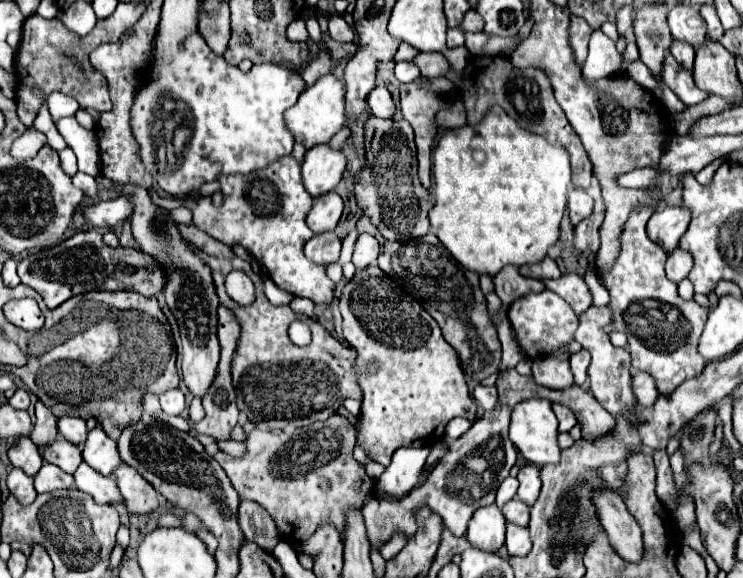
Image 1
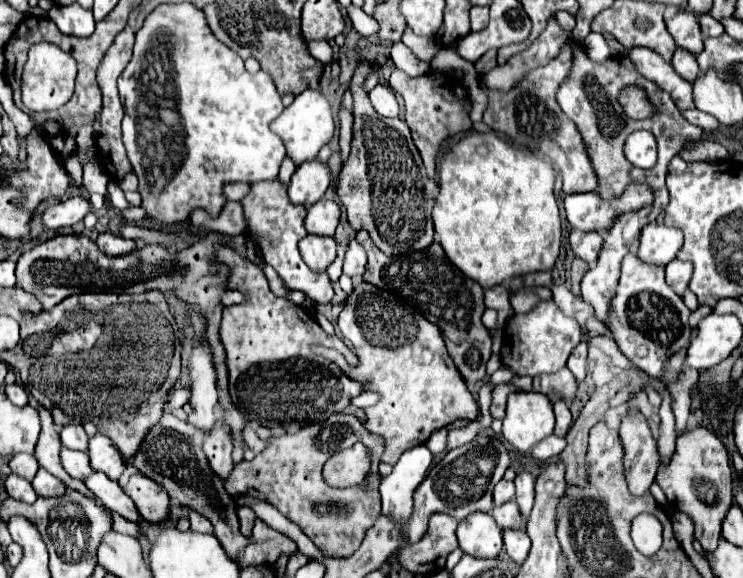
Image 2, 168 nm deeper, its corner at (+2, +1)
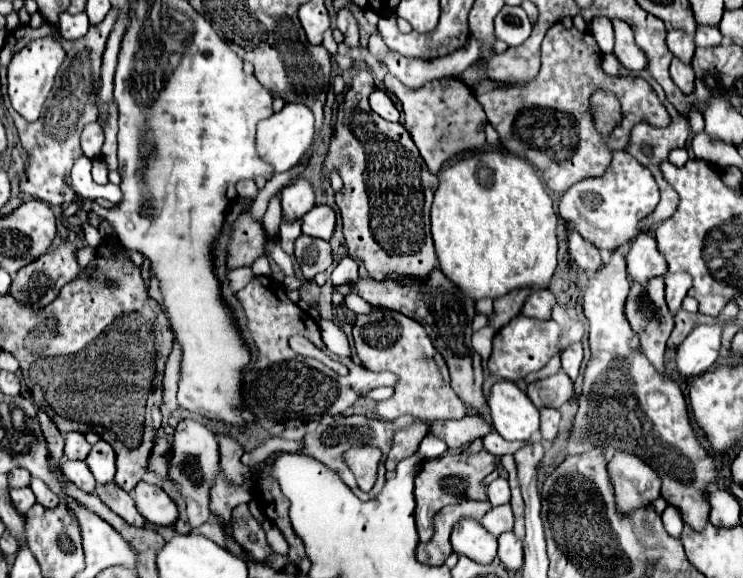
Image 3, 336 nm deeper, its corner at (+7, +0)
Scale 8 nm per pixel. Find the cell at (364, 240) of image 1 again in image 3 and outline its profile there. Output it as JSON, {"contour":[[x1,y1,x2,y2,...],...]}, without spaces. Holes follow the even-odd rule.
{"contour":[[349,256,337,264,337,268,331,272,333,284,351,284,359,280,359,266]]}

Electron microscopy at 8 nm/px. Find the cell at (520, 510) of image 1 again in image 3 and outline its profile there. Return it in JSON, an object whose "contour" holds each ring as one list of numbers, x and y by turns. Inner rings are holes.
{"contour":[[503,504,503,506,491,508,487,512,487,516,481,518,481,524,493,536,499,536,503,532,509,532,513,528,513,512,511,512,511,506,509,504]]}

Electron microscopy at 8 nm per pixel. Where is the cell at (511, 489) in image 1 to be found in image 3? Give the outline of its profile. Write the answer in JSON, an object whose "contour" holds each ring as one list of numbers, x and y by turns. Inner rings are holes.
{"contour":[[497,478,487,486,487,498,493,506,509,504,509,484,505,478]]}

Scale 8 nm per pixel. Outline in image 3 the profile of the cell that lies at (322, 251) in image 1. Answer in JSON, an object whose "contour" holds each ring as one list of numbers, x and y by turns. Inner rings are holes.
{"contour":[[301,234,295,240,293,256,295,256,299,270,303,272,305,280,313,280,315,274,325,272,333,262,329,242,319,240,319,238,311,238,311,236,305,236,305,234]]}

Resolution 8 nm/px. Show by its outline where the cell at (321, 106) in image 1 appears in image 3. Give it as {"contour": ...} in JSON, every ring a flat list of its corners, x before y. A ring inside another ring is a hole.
{"contour":[[285,104,281,112,257,124,257,154,261,154,261,160,271,164,275,172,287,172,299,164,303,154,309,152,313,136,313,112,305,104]]}

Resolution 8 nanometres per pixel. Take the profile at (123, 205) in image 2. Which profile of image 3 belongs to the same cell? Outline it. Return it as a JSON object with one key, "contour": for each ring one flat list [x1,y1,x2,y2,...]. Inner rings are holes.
{"contour":[[101,158,93,160,93,168,91,168,91,176,97,184,107,184,107,164]]}

